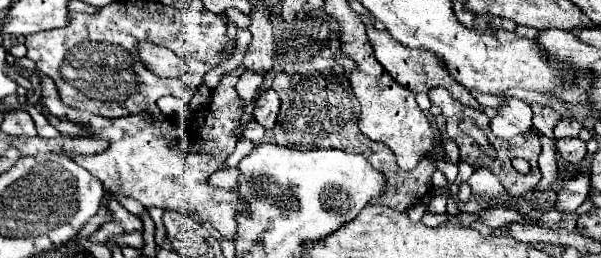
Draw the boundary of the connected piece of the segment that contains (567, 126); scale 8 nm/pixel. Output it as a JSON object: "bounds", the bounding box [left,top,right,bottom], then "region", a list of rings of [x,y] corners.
{"bounds":[555,118,583,138],"region":[[[565,118],[555,126],[555,138],[563,138],[563,136],[579,136],[583,124],[575,118]]]}

